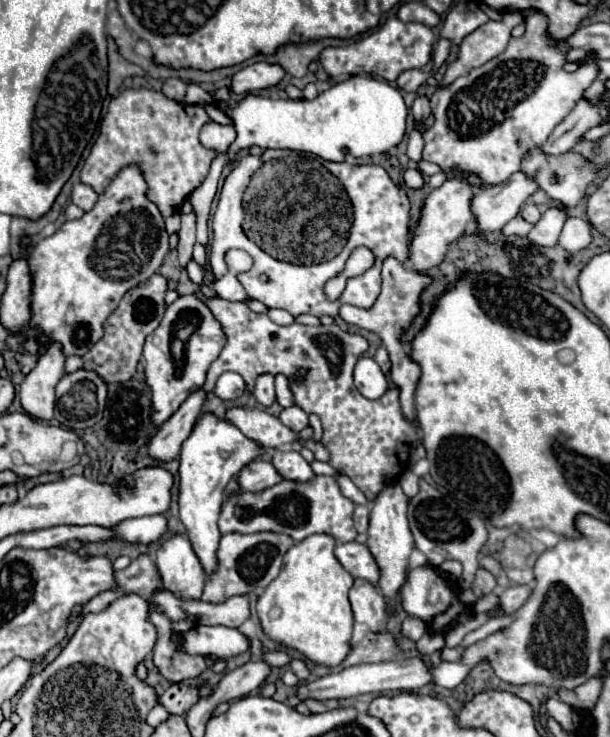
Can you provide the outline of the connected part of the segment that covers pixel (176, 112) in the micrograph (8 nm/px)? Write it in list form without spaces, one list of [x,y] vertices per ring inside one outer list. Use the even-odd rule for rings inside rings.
[[[149,89],[123,91],[111,101],[103,117],[99,137],[85,159],[81,183],[103,195],[117,171],[137,167],[147,183],[147,199],[157,205],[163,217],[169,217],[205,181],[209,165],[217,157],[217,151],[203,147],[199,141],[199,131],[209,121],[203,105],[185,105]]]

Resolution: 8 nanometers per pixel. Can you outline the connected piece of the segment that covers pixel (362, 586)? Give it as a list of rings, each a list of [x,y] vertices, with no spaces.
[[[355,579],[355,585],[349,593],[349,601],[357,623],[369,625],[371,633],[383,633],[387,629],[389,611],[377,587],[367,583],[365,579]]]

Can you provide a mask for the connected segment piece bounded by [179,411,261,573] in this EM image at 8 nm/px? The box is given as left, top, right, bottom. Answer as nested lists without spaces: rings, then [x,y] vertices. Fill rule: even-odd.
[[[203,413],[191,435],[183,441],[179,453],[179,517],[187,529],[187,537],[201,559],[207,573],[215,569],[215,551],[221,539],[217,517],[223,503],[223,491],[231,477],[235,477],[247,463],[261,453],[261,447],[247,439],[237,427],[219,419],[215,413]]]

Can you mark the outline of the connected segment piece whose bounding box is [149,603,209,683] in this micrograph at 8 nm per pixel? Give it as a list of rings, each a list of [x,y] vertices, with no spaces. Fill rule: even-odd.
[[[149,603],[149,621],[157,627],[159,633],[153,649],[153,661],[165,679],[171,683],[181,683],[185,679],[195,679],[207,669],[209,661],[205,657],[189,655],[181,649],[183,635],[195,627],[193,619],[173,621],[163,611],[159,611],[157,605]],[[173,635],[177,635],[177,639]]]

